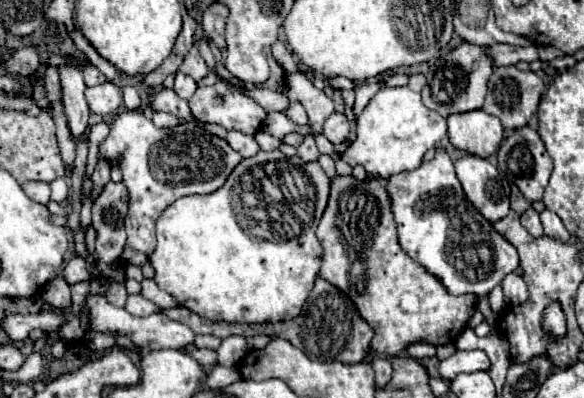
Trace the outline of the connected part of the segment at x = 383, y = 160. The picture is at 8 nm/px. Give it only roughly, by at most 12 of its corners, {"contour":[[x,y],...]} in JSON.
{"contour":[[408,86],[382,88],[342,154],[372,178],[416,170],[448,132]]}

